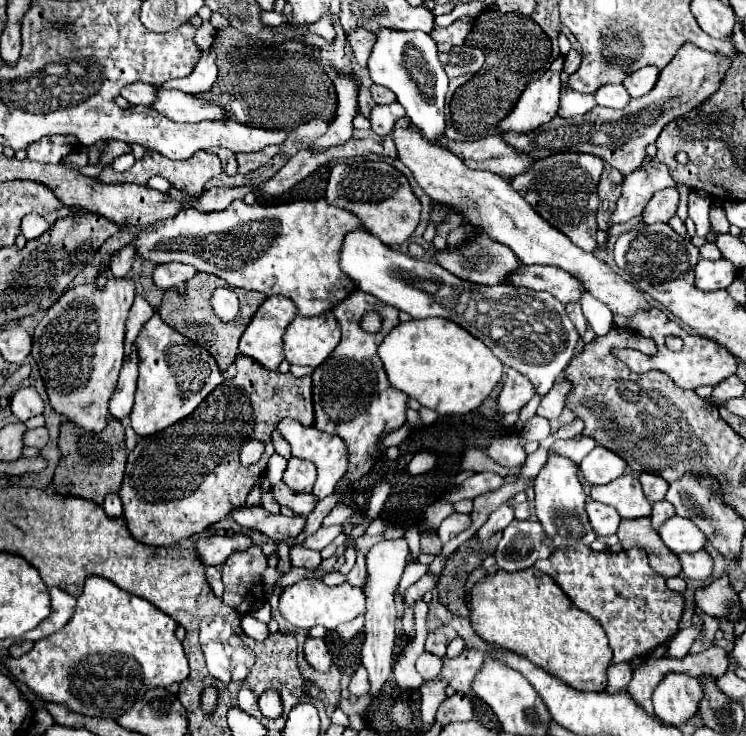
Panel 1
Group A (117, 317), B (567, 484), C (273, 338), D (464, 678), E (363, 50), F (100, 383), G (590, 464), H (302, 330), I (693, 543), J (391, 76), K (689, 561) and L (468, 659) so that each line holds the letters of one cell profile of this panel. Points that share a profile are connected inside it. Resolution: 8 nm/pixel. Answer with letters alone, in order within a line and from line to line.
A F
B
C
D L
E
G
H
I
J
K

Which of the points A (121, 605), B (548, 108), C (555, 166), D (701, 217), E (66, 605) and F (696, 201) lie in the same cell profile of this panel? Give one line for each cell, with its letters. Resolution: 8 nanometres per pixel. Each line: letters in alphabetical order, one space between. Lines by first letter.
A
B
C
D F
E

